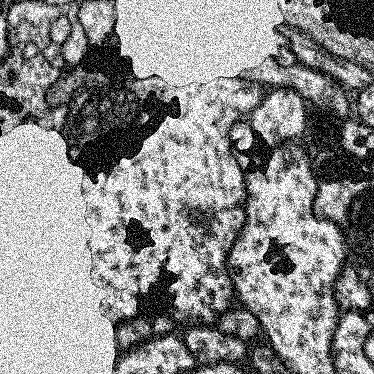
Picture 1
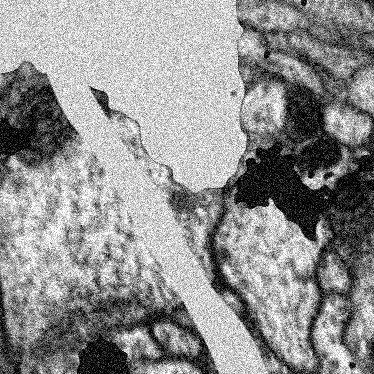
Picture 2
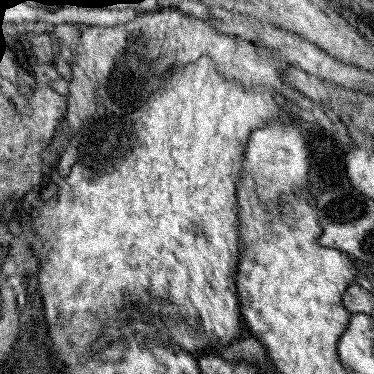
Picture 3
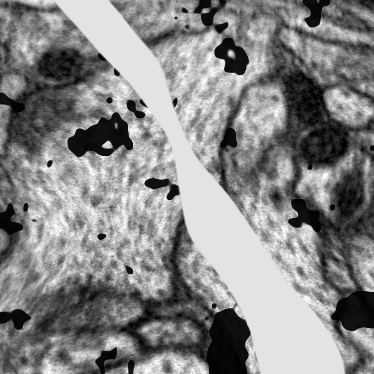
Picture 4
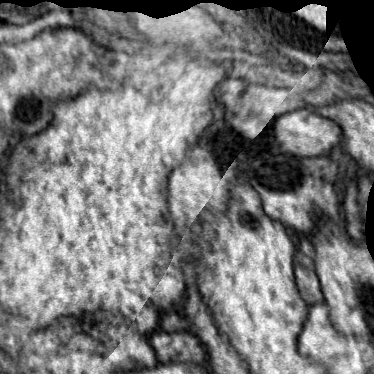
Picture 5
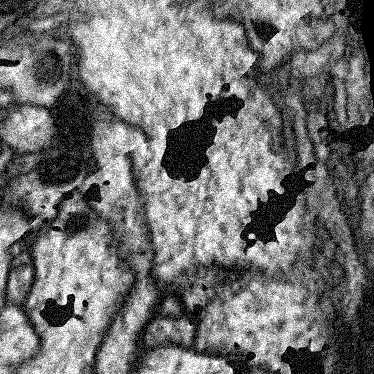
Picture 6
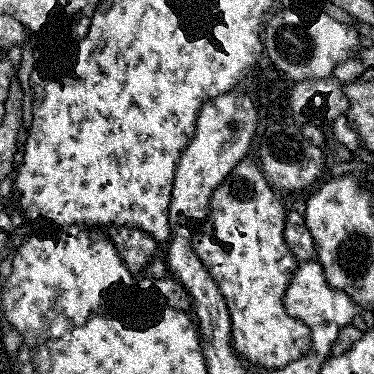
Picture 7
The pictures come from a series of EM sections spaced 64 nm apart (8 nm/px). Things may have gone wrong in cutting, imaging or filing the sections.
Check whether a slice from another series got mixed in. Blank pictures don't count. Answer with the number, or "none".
none

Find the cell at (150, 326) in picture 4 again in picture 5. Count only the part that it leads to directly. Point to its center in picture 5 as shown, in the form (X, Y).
(169, 347)

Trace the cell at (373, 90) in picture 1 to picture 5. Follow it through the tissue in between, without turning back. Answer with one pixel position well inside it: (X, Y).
(372, 134)

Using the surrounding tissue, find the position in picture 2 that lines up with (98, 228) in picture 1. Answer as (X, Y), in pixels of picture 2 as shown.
(53, 227)

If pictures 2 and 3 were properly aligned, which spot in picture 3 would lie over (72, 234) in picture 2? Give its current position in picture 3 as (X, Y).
(125, 240)

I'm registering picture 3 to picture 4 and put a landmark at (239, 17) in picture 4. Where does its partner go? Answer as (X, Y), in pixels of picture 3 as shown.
(232, 41)

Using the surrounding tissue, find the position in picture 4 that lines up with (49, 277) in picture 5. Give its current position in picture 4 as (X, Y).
(72, 228)

